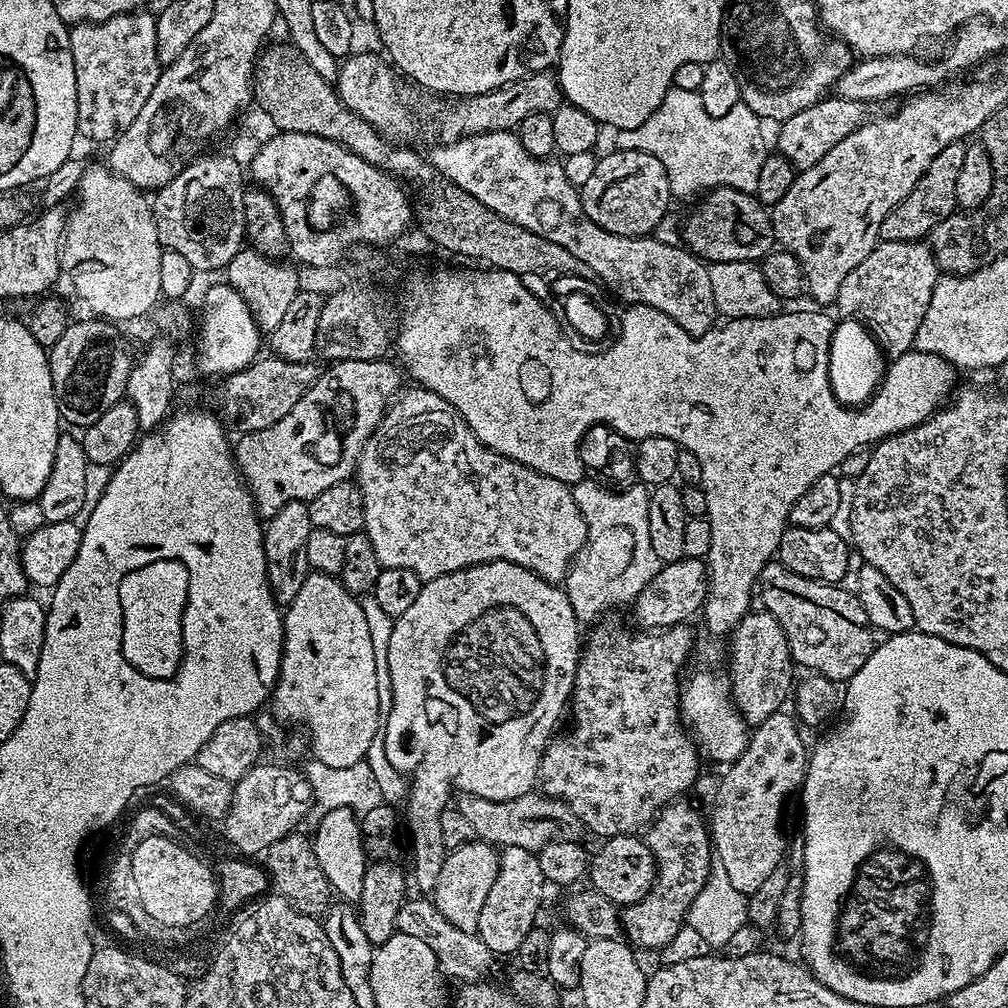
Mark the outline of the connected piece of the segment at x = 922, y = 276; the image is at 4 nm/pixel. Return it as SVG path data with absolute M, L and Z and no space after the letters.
M880 240L877 243L875 250L870 254L866 254L866 258L862 258L862 262L858 262L858 266L854 266L854 270L850 270L850 274L846 274L845 280L842 282L842 290L838 290L838 298L834 305L835 311L838 310L841 313L841 317L848 317L850 319L857 320L858 323L864 324L864 326L872 333L872 335L878 341L880 347L889 357L895 358L903 354L903 352L909 351L913 347L916 335L918 334L918 326L922 326L922 317L926 315L926 306L930 306L930 294L934 294L934 286L937 280L940 279L942 273L936 266L936 259L932 253L931 248L927 243L919 240L907 240L906 242L894 242L893 240Z

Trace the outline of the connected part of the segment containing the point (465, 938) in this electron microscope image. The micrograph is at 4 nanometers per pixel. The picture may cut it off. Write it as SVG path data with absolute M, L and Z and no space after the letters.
M420 898L424 900L405 899L403 906L398 910L398 918L396 919L396 931L402 934L408 934L411 937L418 938L419 941L426 942L440 963L440 968L445 977L460 980L464 984L473 984L476 981L483 981L488 975L487 972L492 968L492 960L494 961L494 953L481 942L480 937L475 932L467 932L466 930L458 930L458 926L453 926L451 922L446 922L446 918L442 918L442 914L437 910L436 905L431 899Z

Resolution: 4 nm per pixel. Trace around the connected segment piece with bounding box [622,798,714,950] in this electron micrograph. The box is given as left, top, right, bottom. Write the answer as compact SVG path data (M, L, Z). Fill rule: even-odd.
M681 798L661 808L646 829L646 843L656 863L656 881L641 900L627 905L622 912L623 935L628 944L640 950L666 947L679 934L680 927L685 927L690 902L706 882L714 863L709 827L700 818L697 805L686 801Z

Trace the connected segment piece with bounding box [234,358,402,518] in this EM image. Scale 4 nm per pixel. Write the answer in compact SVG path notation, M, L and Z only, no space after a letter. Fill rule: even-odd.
M388 358L363 360L362 362L335 361L329 367L332 369L329 372L321 371L316 384L310 386L310 390L306 390L306 394L302 394L302 398L298 398L298 402L290 410L290 414L278 418L278 422L274 422L274 426L266 426L266 430L243 433L237 439L240 441L235 441L236 466L244 478L248 491L252 494L252 501L256 504L256 511L260 513L261 517L273 516L275 512L282 510L282 506L286 506L286 502L313 500L318 494L322 494L322 490L334 486L334 482L342 482L355 473L356 463L360 461L364 443L367 442L370 434L374 434L378 422L382 422L385 412L388 411L390 401L402 388L400 385L401 369L395 363L392 365L390 361L391 359ZM339 392L345 392L349 402L352 403L352 425L349 426L348 433L344 437L340 437L340 432L334 425L328 424L328 403Z

